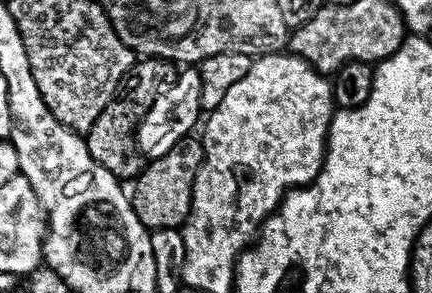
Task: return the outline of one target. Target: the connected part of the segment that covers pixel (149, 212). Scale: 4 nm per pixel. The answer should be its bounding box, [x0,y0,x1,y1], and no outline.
[130,135,204,230]

